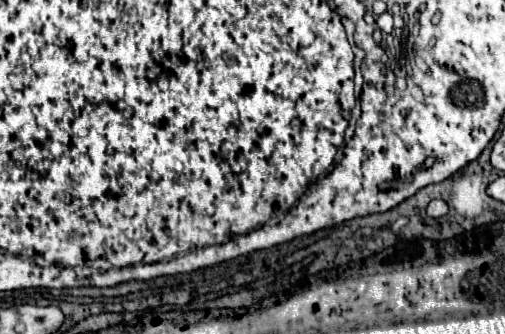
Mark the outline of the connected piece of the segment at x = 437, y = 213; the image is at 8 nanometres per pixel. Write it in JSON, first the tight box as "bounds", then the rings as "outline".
{"bounds":[426,200,448,218],"outline":[[[432,200],[432,202],[428,204],[426,212],[428,212],[428,216],[432,216],[432,218],[440,218],[440,216],[444,216],[444,214],[448,212],[448,204],[444,204],[444,200]]]}

